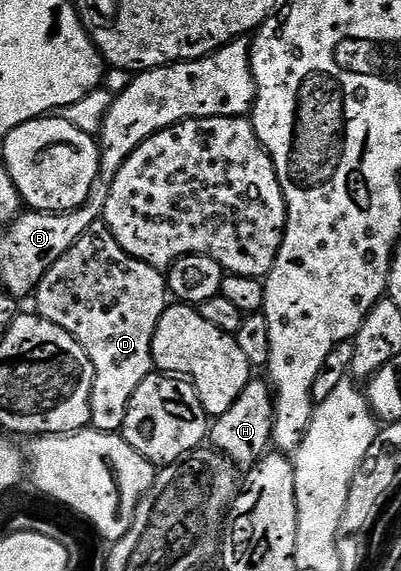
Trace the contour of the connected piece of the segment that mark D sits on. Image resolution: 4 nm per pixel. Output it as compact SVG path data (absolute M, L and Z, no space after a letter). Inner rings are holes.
M98 224L81 231L76 244L72 244L72 248L68 248L68 252L64 252L64 256L60 256L52 268L48 268L38 285L37 298L37 313L64 328L64 332L68 332L68 336L72 336L76 344L84 348L88 360L92 360L94 379L90 426L100 432L119 433L124 416L128 416L128 404L132 404L132 396L136 396L136 388L140 388L140 384L144 384L146 377L155 369L152 340L156 336L160 316L168 305L167 275L124 252L124 248L116 244L112 232L105 225Z

